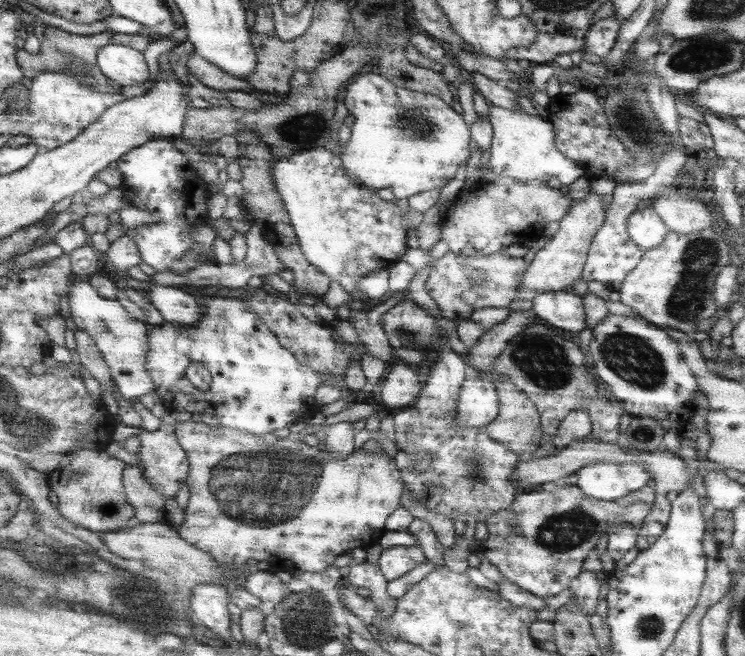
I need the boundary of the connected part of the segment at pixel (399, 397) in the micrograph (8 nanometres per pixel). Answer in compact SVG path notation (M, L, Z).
M397 364L383 376L383 384L379 390L381 402L389 409L411 406L421 390L417 375L409 366Z

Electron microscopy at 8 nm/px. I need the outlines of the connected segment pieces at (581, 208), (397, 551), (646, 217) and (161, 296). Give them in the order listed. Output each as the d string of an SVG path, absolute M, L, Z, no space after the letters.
M591 190L583 201L572 202L569 211L559 220L557 232L527 264L527 268L521 276L519 292L513 299L529 302L537 293L563 291L565 286L570 286L579 280L591 238L604 222L604 214L600 197Z
M417 545L411 547L391 547L382 549L377 567L384 577L395 580L399 574L403 576L406 572L413 569L415 565L425 561L423 552Z
M651 207L635 209L626 220L626 234L641 251L656 248L667 234L666 226Z
M139 266L127 270L126 277L149 282L151 285L145 291L149 302L160 312L164 322L171 324L196 325L202 318L204 306L201 300L177 286L161 286L154 283L153 276L145 274Z

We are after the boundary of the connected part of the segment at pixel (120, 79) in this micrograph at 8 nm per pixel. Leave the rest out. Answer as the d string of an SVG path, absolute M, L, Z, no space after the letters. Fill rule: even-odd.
M107 44L99 50L97 64L106 77L122 87L137 88L151 78L143 52L129 45Z

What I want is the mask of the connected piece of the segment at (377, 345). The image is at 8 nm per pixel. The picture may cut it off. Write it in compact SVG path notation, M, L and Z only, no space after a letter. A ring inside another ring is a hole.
M408 288L387 296L386 300L371 308L371 310L364 311L361 308L361 310L351 313L349 316L343 314L345 319L351 322L353 329L359 334L357 343L363 349L365 355L377 358L383 362L387 361L392 355L392 348L383 330L382 315L389 308L401 302L401 300L407 299L407 290Z

